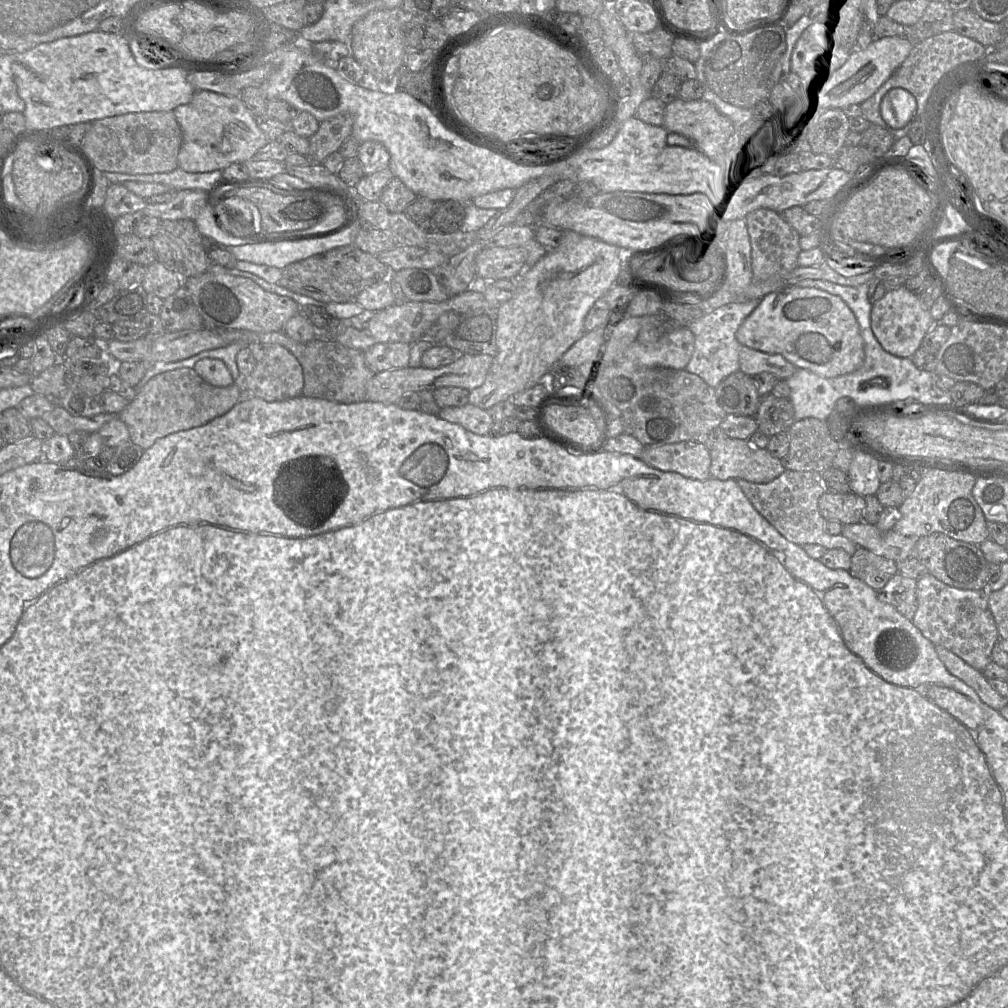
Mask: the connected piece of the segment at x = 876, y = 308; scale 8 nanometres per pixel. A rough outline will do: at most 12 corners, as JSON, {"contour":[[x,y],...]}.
{"contour":[[903,285],[872,304],[882,348],[911,358],[936,323]]}

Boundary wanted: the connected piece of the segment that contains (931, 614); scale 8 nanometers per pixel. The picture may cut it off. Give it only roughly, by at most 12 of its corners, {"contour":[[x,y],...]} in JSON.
{"contour":[[917,580],[911,621],[982,672],[1000,639],[983,590]]}

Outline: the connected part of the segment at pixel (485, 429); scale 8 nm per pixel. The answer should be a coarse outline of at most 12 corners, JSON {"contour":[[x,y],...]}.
{"contour":[[469,403],[442,408],[437,416],[479,435],[494,423],[487,410]]}

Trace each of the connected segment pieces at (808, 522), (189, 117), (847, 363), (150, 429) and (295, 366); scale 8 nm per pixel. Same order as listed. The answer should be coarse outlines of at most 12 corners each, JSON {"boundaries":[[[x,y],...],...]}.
{"boundaries":[[[785,470],[768,483],[735,479],[787,540],[858,546],[827,532],[821,474]],[[195,90],[173,110],[178,167],[223,170],[269,141],[238,96]],[[791,285],[737,329],[742,346],[822,377],[851,373],[864,341],[839,296]],[[193,368],[153,376],[117,416],[145,450],[240,398]],[[265,346],[247,377],[248,394],[267,402],[297,397],[300,364]]]}

